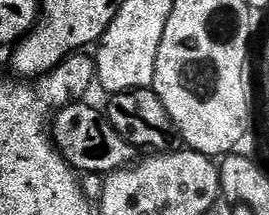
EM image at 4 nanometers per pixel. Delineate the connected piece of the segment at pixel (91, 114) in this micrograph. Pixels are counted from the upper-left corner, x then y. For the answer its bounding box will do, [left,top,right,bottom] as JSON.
[50,103,137,175]

